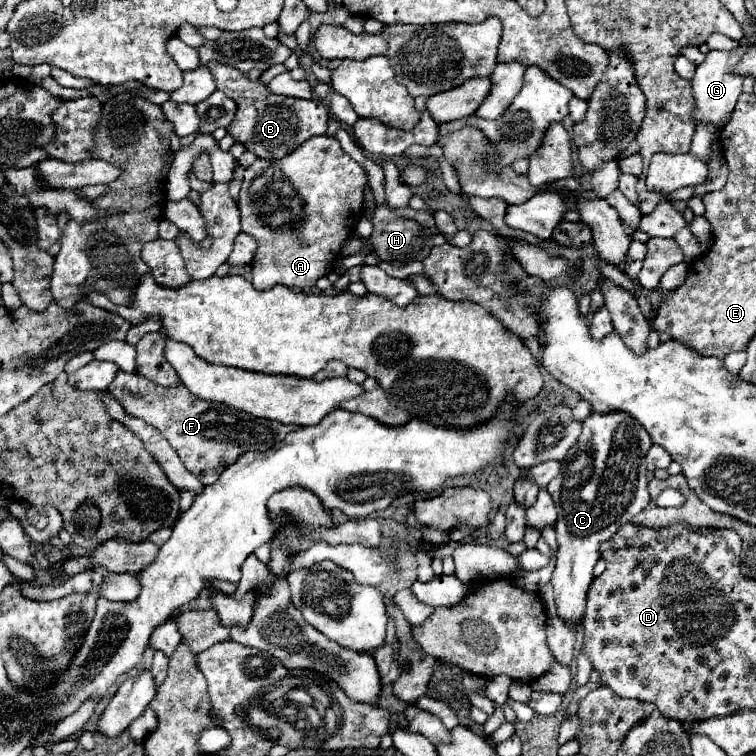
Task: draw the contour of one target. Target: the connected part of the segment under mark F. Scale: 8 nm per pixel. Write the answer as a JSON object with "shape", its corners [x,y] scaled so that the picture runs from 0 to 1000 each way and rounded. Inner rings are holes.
{"shape":[[[156,491],[148,512],[143,517],[159,530],[159,536],[177,552],[190,554],[196,562],[206,565],[220,583],[230,591],[243,618],[265,634],[267,642],[278,642],[288,634],[294,620],[312,610],[323,597],[352,597],[370,586],[384,570],[394,567],[386,562],[341,554],[323,544],[304,541],[296,533],[283,533],[254,522],[243,509],[214,512],[190,501],[183,493]]]}

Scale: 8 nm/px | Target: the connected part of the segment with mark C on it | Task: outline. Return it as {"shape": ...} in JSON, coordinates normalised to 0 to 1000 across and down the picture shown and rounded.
{"shape":[[[820,544],[804,546],[804,549],[780,546],[778,554],[770,560],[770,575],[765,578],[762,589],[751,597],[751,602],[743,612],[741,628],[733,631],[722,642],[722,647],[728,649],[728,655],[735,665],[735,673],[738,673],[738,687],[735,687],[735,697],[733,697],[735,713],[738,713],[738,739],[735,739],[735,753],[730,758],[730,774],[733,774],[738,813],[749,821],[765,824],[772,813],[775,784],[786,766],[783,753],[786,753],[788,742],[794,739],[796,718],[802,718],[817,702],[817,697],[831,692],[860,665],[860,655],[854,649],[857,620],[854,620],[854,610],[849,607],[849,604],[854,604],[854,597],[860,594],[860,589],[862,589],[862,583],[857,578],[857,573],[852,570],[852,565],[847,565],[847,560],[836,552],[831,552],[828,546],[820,546]]]}

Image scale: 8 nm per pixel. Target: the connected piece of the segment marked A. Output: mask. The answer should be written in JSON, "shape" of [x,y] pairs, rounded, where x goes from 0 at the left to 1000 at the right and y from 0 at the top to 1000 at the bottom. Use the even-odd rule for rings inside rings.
{"shape":[[[434,179],[402,187],[376,210],[339,210],[323,229],[315,263],[320,306],[341,319],[341,329],[331,348],[336,364],[333,377],[339,382],[360,382],[365,374],[373,374],[378,380],[407,382],[415,380],[426,364],[437,361],[450,340],[452,321],[468,308],[468,298],[479,284],[484,242],[481,224],[452,200],[444,181]]]}

